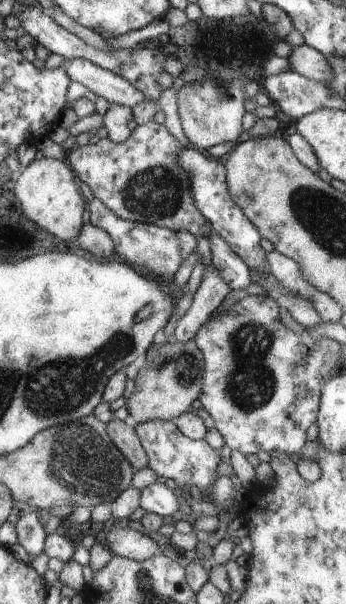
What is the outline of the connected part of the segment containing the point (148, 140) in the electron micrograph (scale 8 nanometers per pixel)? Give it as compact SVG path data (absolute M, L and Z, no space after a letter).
M152 120L136 126L130 138L122 144L102 138L96 144L72 146L68 148L65 160L78 181L84 182L92 194L121 220L174 231L188 230L195 237L205 237L212 232L212 226L194 204L192 178L176 160L180 150L186 150L184 144L178 142L164 125Z

